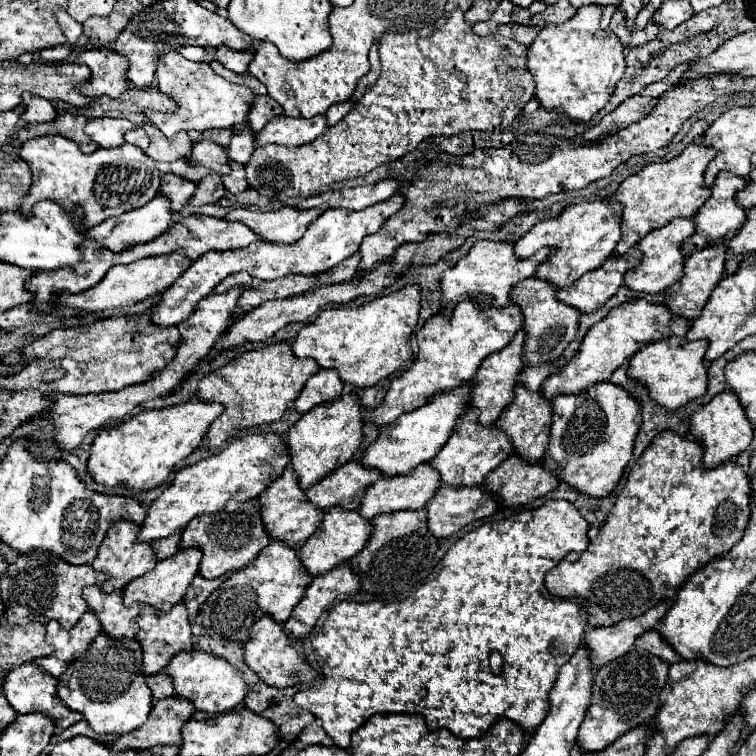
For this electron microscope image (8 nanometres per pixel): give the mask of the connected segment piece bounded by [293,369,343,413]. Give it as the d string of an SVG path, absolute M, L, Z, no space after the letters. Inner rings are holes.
M321 369L305 383L301 395L293 401L293 407L297 413L307 413L315 405L335 401L341 395L341 391L343 391L343 381L339 379L337 371Z

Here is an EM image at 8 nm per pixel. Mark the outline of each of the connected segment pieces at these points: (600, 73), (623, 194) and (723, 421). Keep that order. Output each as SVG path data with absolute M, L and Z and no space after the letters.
M587 5L561 25L545 25L527 53L527 71L535 81L535 99L543 109L559 109L577 123L587 123L605 107L625 71L623 45L611 31L601 31L601 15L601 7Z
M691 143L679 157L675 157L667 163L651 163L643 171L627 177L619 185L617 193L611 197L613 203L619 201L623 205L623 213L621 213L621 233L623 235L613 251L613 257L623 255L629 247L637 245L647 233L651 233L653 229L665 227L671 219L693 217L711 193L711 189L703 187L703 173L705 173L707 163L715 155L717 155L715 149Z
M723 391L715 395L709 403L699 407L695 415L691 415L689 425L691 435L703 445L703 465L705 467L717 467L733 457L737 457L741 451L745 451L753 439L753 427L747 421L743 407L739 405L739 399L731 395L731 391Z

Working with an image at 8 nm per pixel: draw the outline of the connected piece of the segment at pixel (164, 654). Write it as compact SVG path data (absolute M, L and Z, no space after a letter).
M177 603L169 613L159 613L153 607L143 605L137 617L137 625L139 631L135 639L143 645L143 675L161 673L173 655L177 655L179 651L191 651L191 627L187 607L183 603Z

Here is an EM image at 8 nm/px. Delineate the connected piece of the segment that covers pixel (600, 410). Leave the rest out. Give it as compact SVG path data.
M605 381L579 395L557 395L553 399L553 425L549 445L541 463L551 469L561 483L591 497L607 497L623 475L631 459L635 435L641 425L639 403L621 387Z

